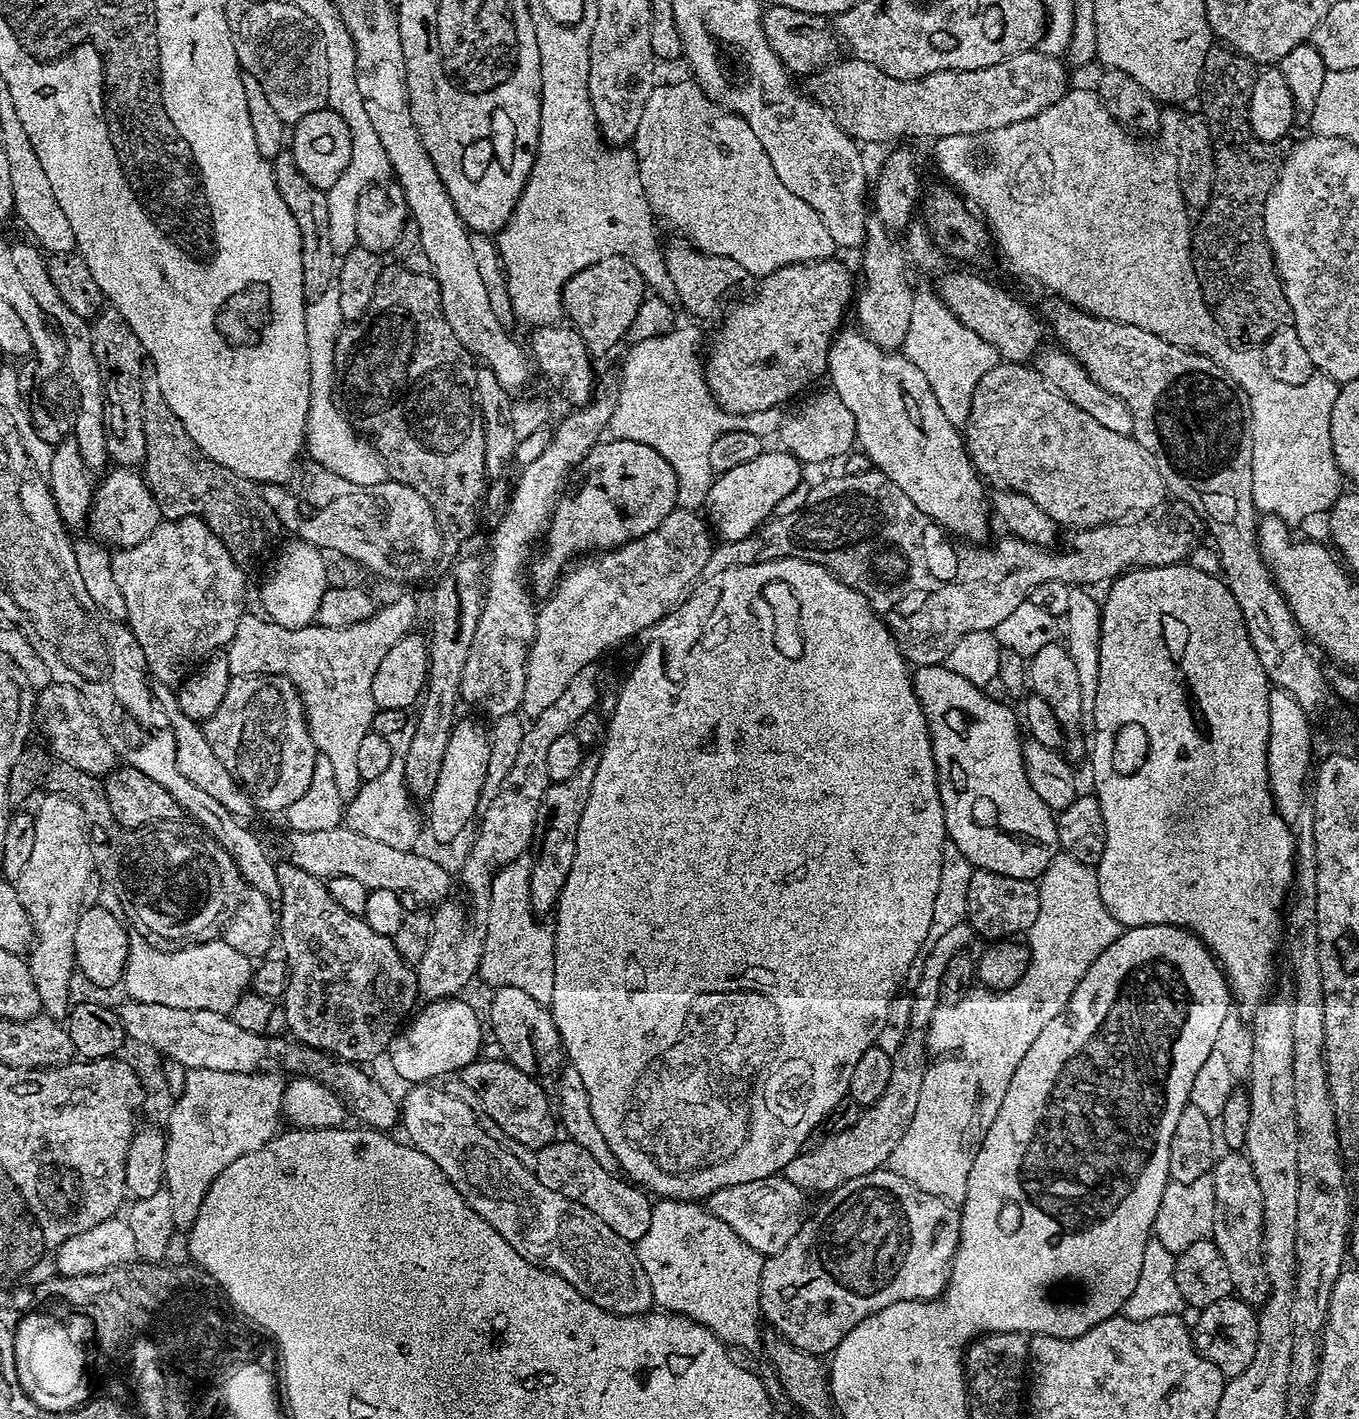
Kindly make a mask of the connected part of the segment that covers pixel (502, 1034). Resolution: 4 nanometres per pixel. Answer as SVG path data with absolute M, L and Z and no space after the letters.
M497 988L491 993L492 1001L488 1004L488 1020L486 1016L486 1024L492 1027L492 1036L496 1039L496 1044L501 1048L503 1059L509 1060L514 1066L518 1066L518 1070L522 1070L522 1074L533 1077L541 1082L555 1081L561 1075L560 1063L563 1065L566 1060L564 1045L560 1042L558 1034L558 1026L552 1017L551 1007L541 1005L536 1006L529 996L524 996L520 991L511 988Z

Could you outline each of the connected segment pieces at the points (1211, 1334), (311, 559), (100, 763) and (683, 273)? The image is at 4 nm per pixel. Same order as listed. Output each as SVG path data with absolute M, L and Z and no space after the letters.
M1235 1295L1222 1298L1210 1306L1199 1309L1196 1325L1191 1325L1192 1344L1202 1358L1214 1362L1226 1378L1242 1374L1250 1362L1254 1362L1254 1350L1258 1346L1257 1309Z
M291 539L280 550L260 590L263 613L284 629L307 628L317 619L328 587L326 564L319 549L304 540Z
M55 682L47 684L46 687L39 689L36 707L40 710L40 724L43 724L44 732L47 732L52 743L51 755L57 761L65 760L78 766L78 770L86 770L86 774L101 778L118 767L114 746L110 746L106 734L88 711L78 690Z
M680 238L677 244L667 245L663 251L666 270L674 282L678 297L681 298L683 311L688 311L700 320L715 321L723 317L726 306L731 305L737 297L741 294L751 294L756 290L757 277L753 276L750 270L746 270L746 266L738 266L738 262L725 256L711 256L709 252L699 251L687 239Z

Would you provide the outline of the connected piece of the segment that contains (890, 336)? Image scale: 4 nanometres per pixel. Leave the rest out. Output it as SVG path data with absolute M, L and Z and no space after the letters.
M872 218L866 226L866 234L862 245L864 257L860 260L860 268L864 271L864 285L859 285L858 295L854 300L854 312L860 319L859 331L867 336L879 348L896 350L903 345L906 330L910 330L910 310L914 288L908 285L904 277L906 252L893 233L884 228L882 222Z

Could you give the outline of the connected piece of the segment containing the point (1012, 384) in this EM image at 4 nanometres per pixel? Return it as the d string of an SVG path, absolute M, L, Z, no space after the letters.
M998 362L982 374L978 386L974 386L970 414L962 426L962 435L972 467L987 483L989 480L997 489L1020 492L1037 503L1057 526L1065 524L1068 530L1123 521L1137 510L1155 508L1166 496L1158 470L1131 435L1106 430L1085 410L1080 410L1046 384L1031 367L1020 362Z

